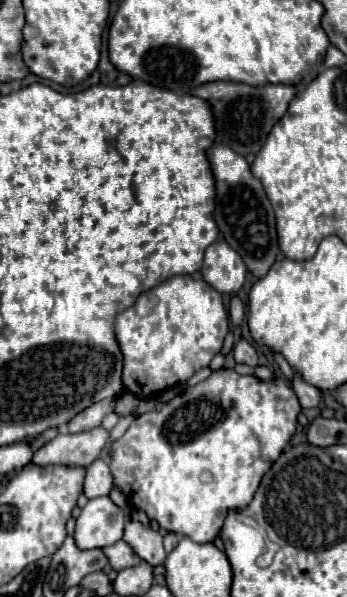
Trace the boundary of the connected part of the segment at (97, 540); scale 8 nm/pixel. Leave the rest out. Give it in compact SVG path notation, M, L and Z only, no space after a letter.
M91 498L81 510L75 528L75 542L79 548L105 548L123 538L125 514L109 498Z

